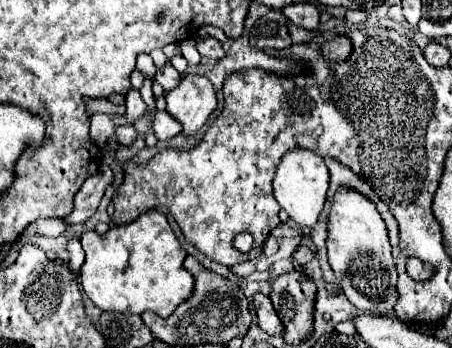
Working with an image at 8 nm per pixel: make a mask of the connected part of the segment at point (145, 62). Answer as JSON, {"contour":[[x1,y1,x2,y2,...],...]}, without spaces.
{"contour":[[140,54,140,56,138,56,136,68,138,68,146,78,154,78,154,74,156,74,156,66,154,66,154,62,152,62,152,58,150,58,148,54]]}

